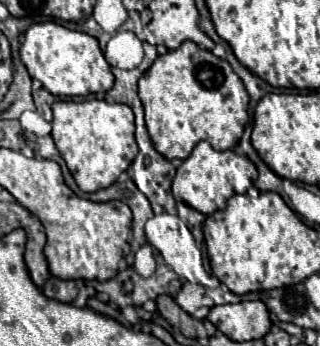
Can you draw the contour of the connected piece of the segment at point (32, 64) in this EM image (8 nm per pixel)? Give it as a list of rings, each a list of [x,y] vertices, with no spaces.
[[[54,21],[34,23],[24,33],[20,45],[20,59],[26,65],[32,79],[40,81],[52,95],[90,95],[104,93],[114,85],[114,75],[106,63],[98,41],[86,33],[66,29]]]

